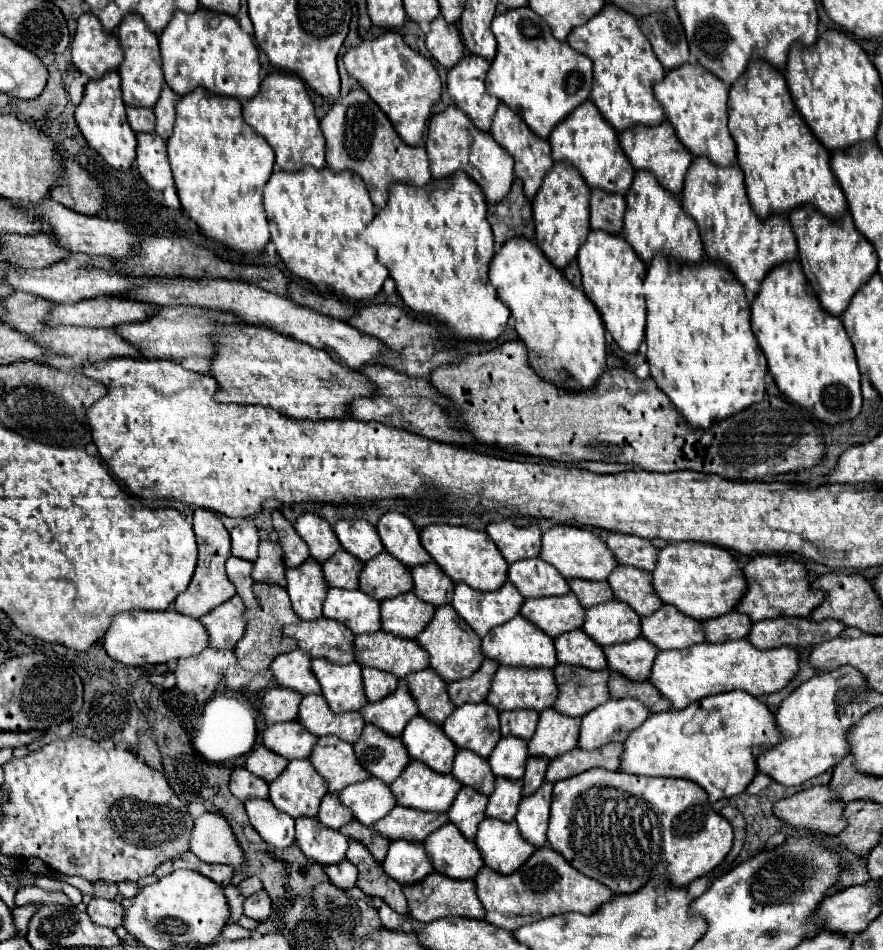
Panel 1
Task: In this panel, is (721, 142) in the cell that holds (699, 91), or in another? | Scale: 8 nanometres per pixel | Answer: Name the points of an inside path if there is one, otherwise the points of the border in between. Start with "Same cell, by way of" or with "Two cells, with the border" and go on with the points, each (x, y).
Same cell, by way of (722, 115)

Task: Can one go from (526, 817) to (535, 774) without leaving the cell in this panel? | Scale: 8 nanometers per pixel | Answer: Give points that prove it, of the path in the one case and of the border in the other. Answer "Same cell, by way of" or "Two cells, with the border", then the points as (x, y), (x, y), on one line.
Two cells, with the border (522, 797), (531, 797), (535, 792), (537, 792), (537, 790), (539, 790), (539, 788), (545, 782)

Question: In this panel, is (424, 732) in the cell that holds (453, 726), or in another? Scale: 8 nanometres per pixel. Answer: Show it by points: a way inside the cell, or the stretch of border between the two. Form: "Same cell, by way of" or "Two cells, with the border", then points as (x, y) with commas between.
Two cells, with the border (441, 726), (442, 731), (445, 733), (445, 736), (447, 736), (447, 738), (449, 738), (449, 740), (453, 742), (454, 747), (458, 747), (458, 749)

